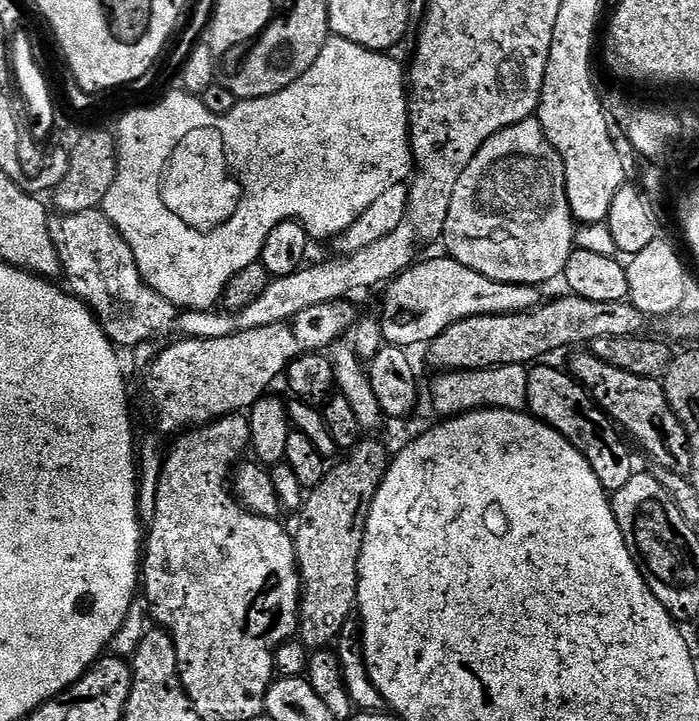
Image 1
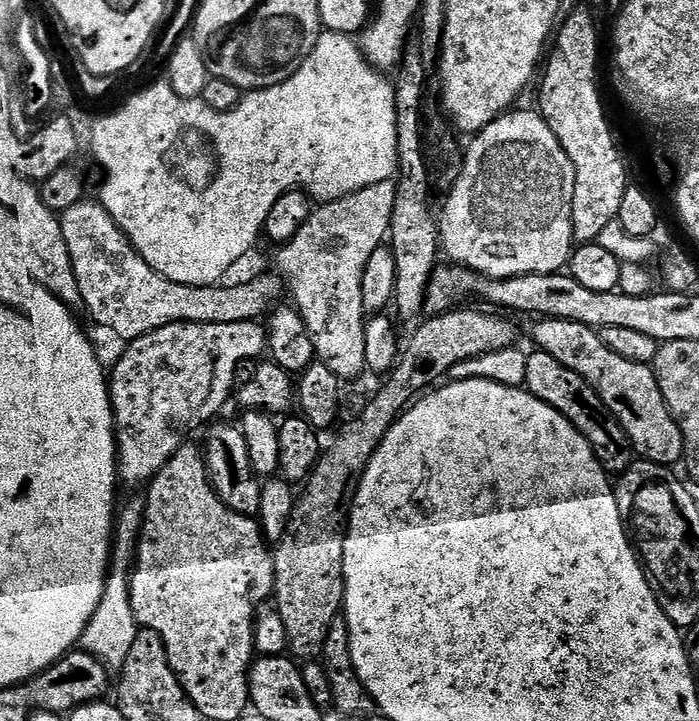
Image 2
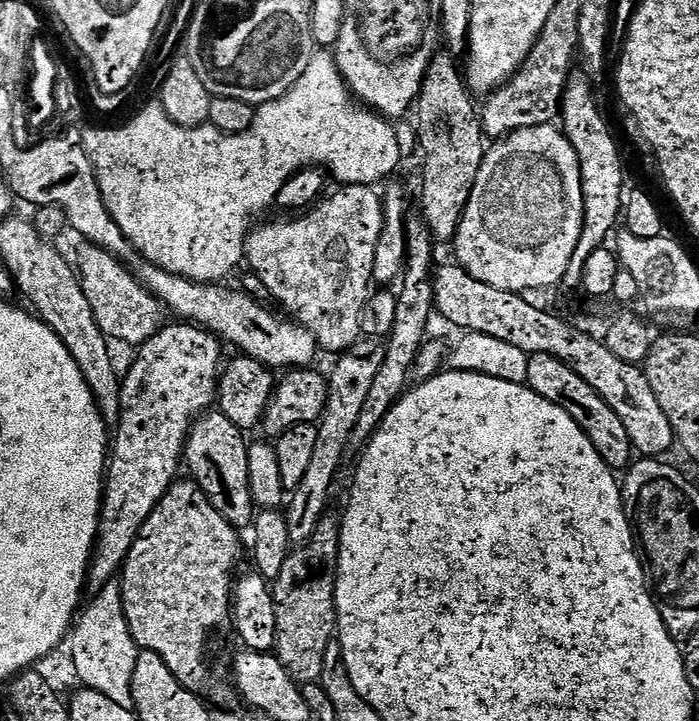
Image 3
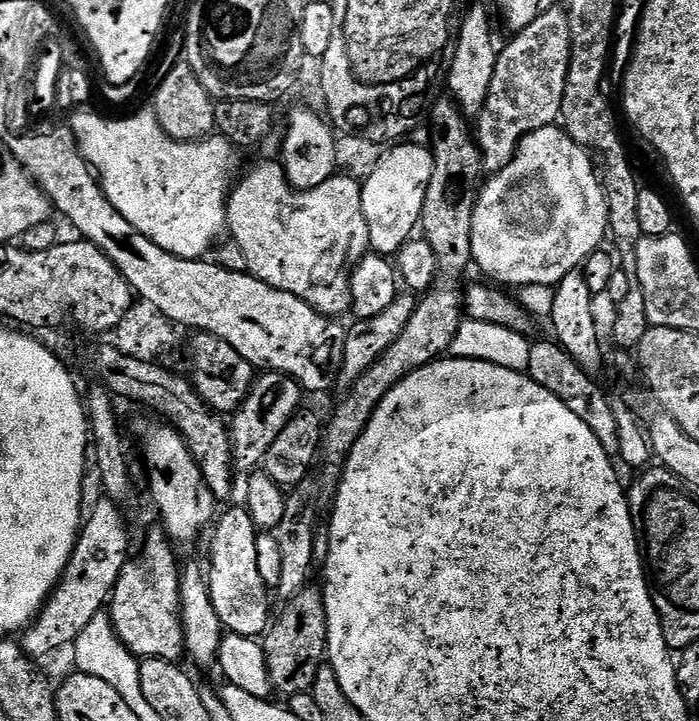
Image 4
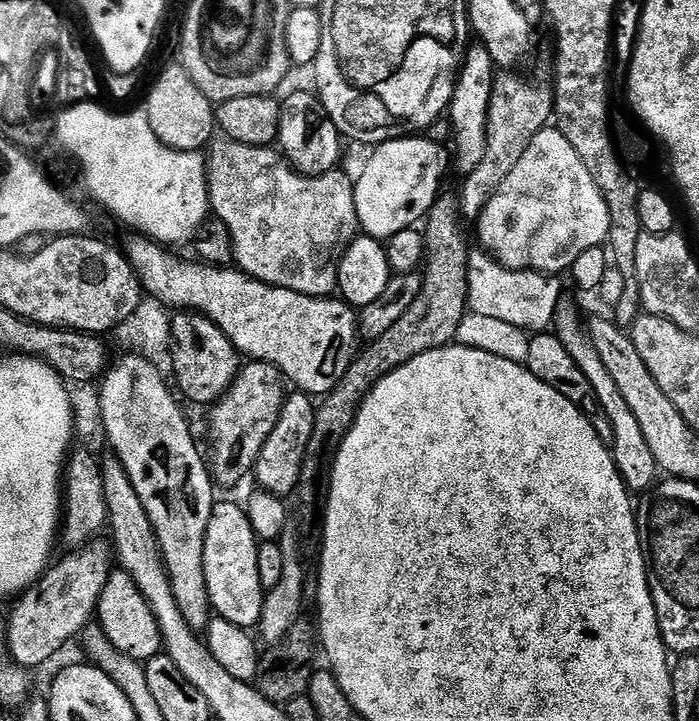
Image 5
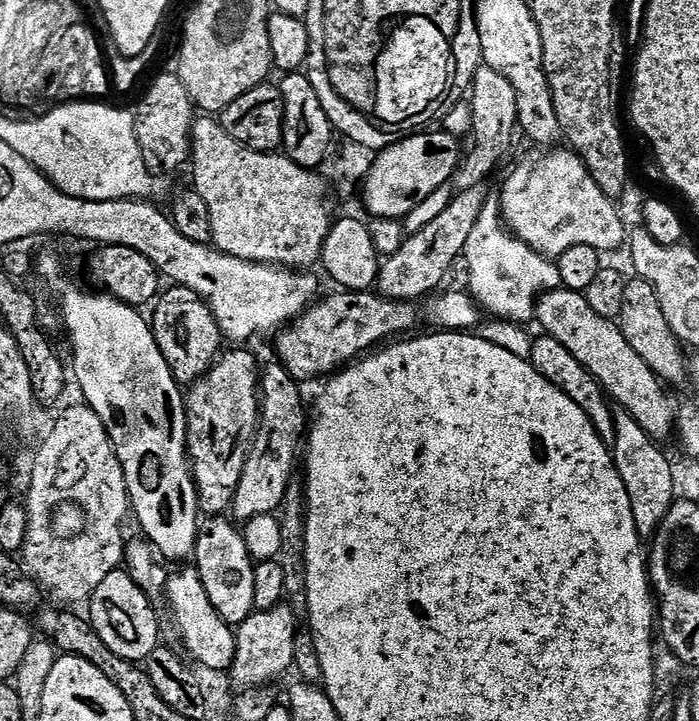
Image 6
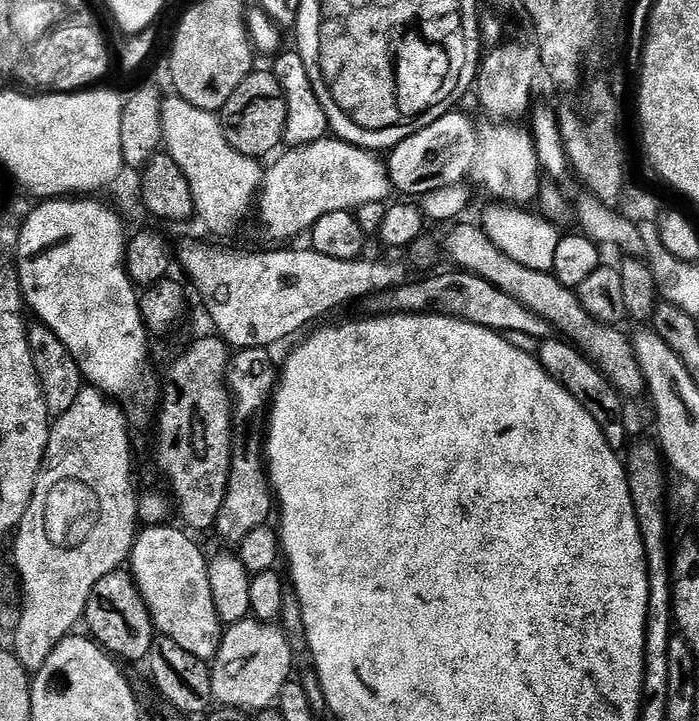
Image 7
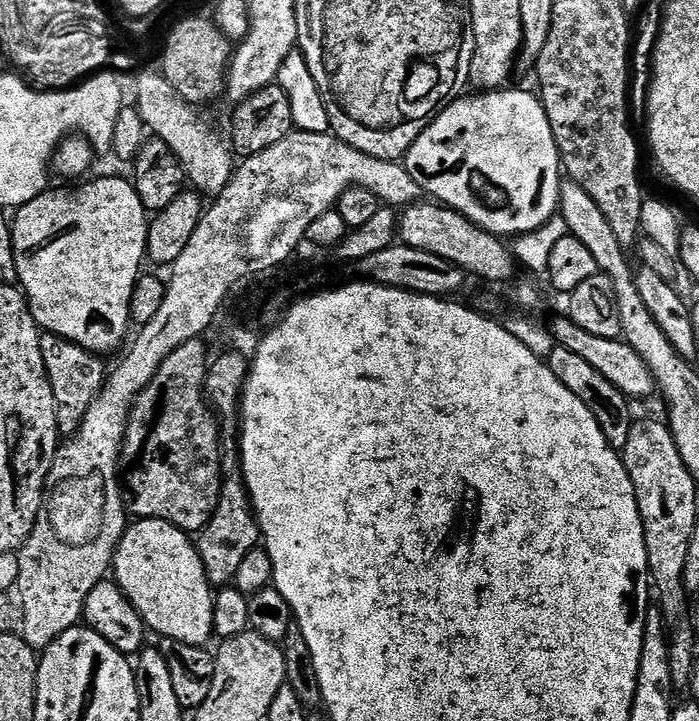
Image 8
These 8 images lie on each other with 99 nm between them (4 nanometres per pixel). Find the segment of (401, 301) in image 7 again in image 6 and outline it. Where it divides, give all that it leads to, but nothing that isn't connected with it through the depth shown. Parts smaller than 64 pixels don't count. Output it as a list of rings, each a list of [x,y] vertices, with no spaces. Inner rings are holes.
[[[336,290],[333,296],[325,295],[317,299],[312,307],[304,311],[304,315],[293,320],[275,337],[276,348],[280,351],[279,363],[287,368],[290,376],[295,376],[297,381],[305,382],[304,380],[312,380],[315,376],[331,377],[338,369],[355,361],[361,354],[401,334],[416,330],[411,328],[418,327],[427,316],[429,322],[433,324],[431,327],[436,330],[467,332],[475,329],[481,323],[482,309],[472,293],[468,290],[444,291],[440,290],[429,295],[426,300],[427,308],[424,302],[388,300],[372,290],[367,292]]]

